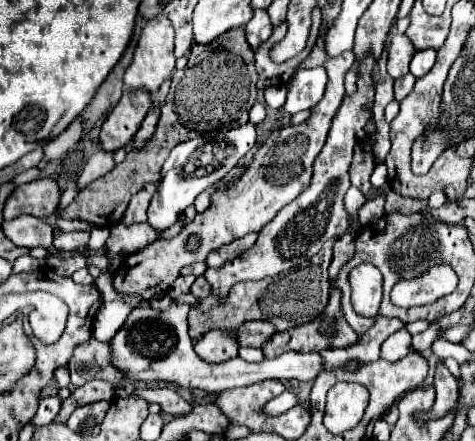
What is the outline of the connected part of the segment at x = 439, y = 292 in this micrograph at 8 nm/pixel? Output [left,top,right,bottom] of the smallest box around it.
[391,265,457,307]

